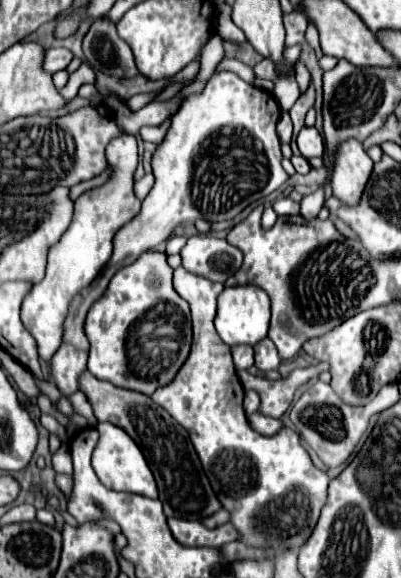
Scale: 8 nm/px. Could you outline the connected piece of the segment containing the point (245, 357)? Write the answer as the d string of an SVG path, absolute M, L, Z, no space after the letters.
M231 346L233 362L237 370L247 370L253 366L253 348L251 346Z

